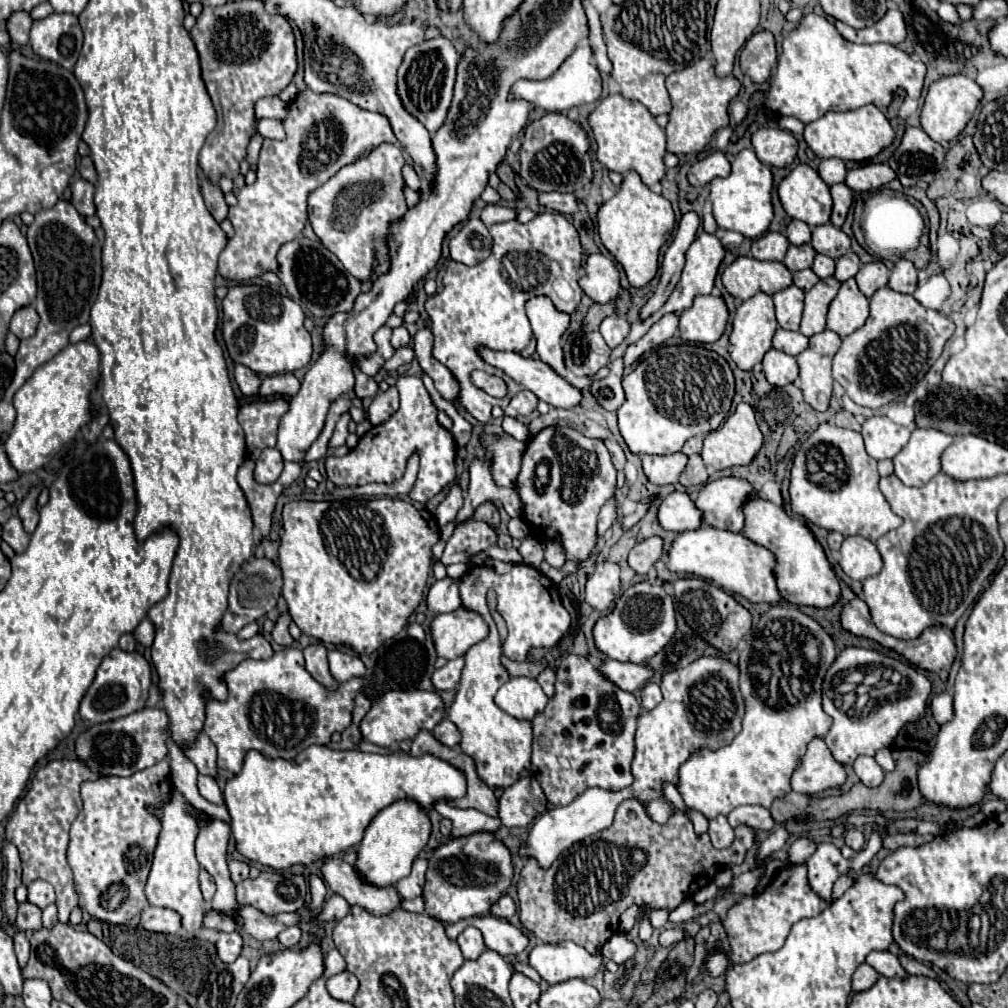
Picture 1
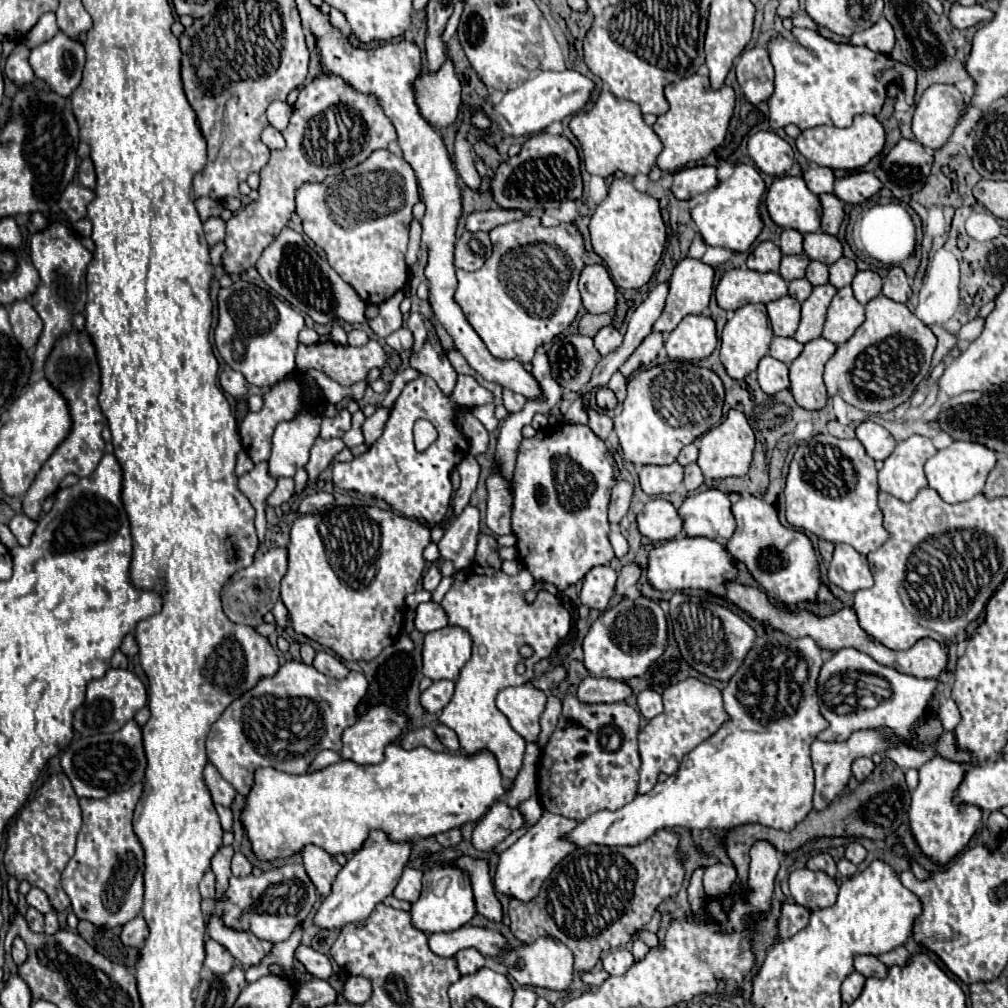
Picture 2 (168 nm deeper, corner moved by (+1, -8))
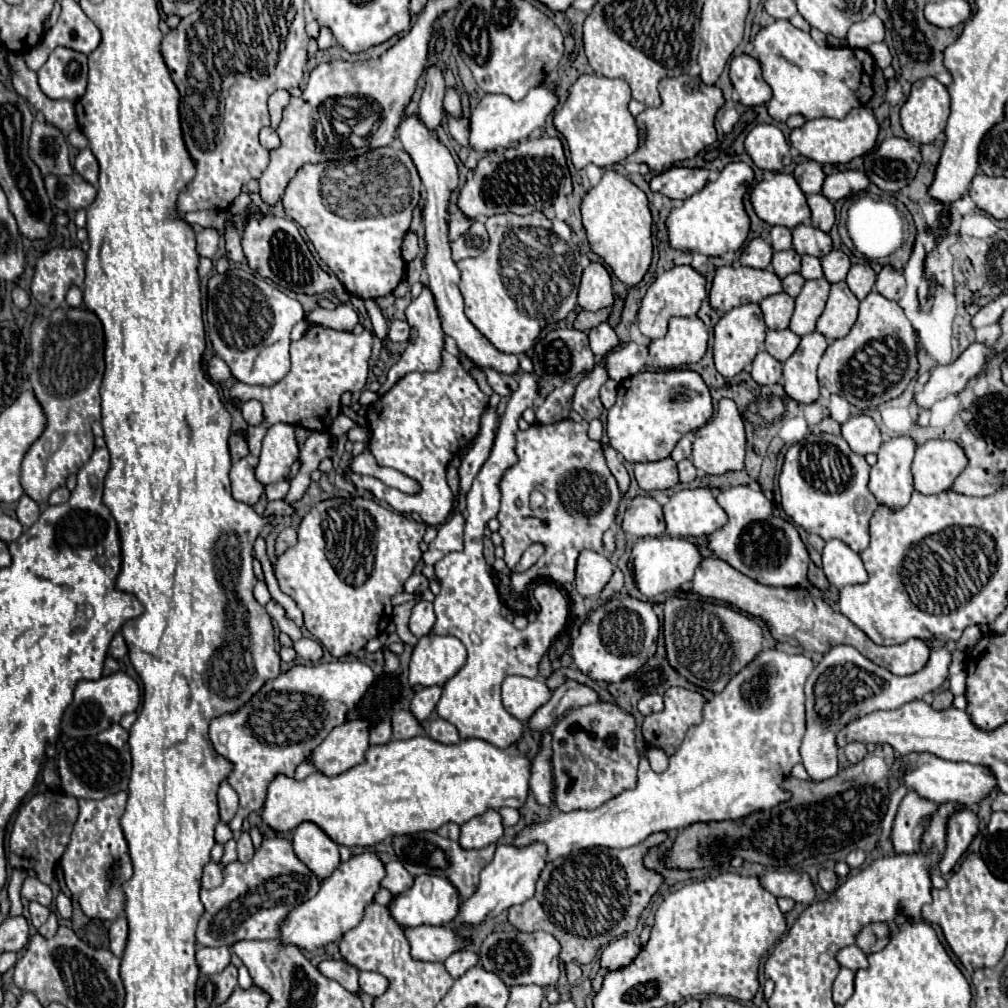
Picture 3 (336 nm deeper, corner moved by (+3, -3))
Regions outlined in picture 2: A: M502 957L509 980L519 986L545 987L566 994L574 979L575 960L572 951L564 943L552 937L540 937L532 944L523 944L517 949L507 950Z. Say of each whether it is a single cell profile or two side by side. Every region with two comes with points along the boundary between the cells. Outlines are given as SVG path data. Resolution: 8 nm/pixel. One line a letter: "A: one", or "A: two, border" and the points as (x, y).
A: one

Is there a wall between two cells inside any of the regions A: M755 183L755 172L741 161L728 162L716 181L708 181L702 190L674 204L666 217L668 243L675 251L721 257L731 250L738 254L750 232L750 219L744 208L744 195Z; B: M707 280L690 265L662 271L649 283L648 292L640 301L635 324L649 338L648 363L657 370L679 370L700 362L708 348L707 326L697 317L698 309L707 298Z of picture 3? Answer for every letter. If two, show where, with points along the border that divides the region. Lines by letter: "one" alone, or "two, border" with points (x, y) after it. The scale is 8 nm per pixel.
A: one
B: two, border (696, 316), (673, 317), (667, 323), (666, 332), (663, 336), (651, 341)

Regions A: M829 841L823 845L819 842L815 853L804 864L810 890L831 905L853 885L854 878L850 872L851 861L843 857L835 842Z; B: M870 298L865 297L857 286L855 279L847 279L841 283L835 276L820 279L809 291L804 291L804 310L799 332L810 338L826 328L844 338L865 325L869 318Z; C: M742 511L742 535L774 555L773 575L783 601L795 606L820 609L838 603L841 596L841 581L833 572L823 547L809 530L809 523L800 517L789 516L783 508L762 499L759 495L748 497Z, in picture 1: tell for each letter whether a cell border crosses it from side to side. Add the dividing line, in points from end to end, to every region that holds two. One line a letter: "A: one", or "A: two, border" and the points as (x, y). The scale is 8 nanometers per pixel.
A: two, border (850, 875), (847, 873), (843, 874), (832, 886), (831, 896), (834, 899)
B: two, border (841, 283), (838, 291), (828, 304), (825, 320), (826, 327)
C: one

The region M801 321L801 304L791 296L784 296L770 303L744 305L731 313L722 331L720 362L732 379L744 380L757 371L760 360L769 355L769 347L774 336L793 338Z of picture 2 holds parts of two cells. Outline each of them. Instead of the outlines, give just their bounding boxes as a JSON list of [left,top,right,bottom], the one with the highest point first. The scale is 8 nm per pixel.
[[766,296,801,338],[720,304,774,380]]

